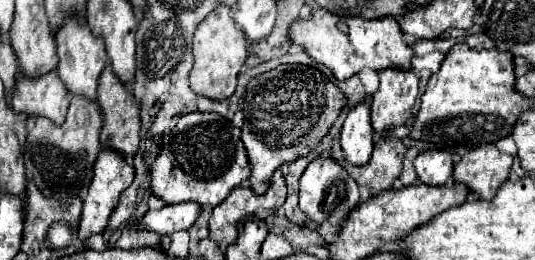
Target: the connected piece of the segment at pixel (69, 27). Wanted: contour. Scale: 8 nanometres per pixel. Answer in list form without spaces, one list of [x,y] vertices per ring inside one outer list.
[[[68,20],[68,24],[62,24],[60,32],[56,32],[56,42],[58,42],[58,56],[60,56],[60,64],[56,72],[60,74],[70,94],[82,94],[90,100],[96,100],[98,76],[108,60],[104,50],[104,40],[96,40],[96,36],[88,32],[88,24],[80,24],[78,20]]]

